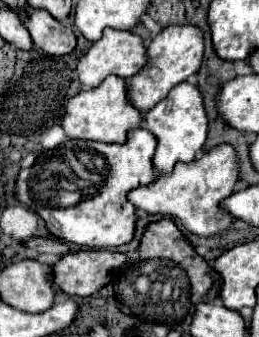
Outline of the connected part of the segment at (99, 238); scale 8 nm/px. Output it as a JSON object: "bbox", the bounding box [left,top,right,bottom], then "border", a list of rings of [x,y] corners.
{"bbox":[18,128,158,248],"border":[[[136,128],[128,134],[128,140],[124,144],[104,144],[100,142],[100,154],[106,158],[108,166],[110,166],[110,174],[106,178],[106,184],[102,186],[102,190],[72,206],[72,208],[60,208],[60,210],[52,210],[48,206],[38,206],[32,200],[32,190],[30,190],[30,178],[26,172],[20,174],[20,184],[18,184],[18,200],[22,204],[28,204],[30,208],[34,208],[46,222],[48,232],[56,238],[62,238],[66,242],[74,242],[80,246],[90,246],[90,248],[116,248],[120,244],[126,244],[134,238],[136,232],[136,206],[132,206],[132,202],[128,202],[128,192],[140,186],[148,186],[152,184],[158,176],[154,170],[154,152],[156,152],[156,136],[152,132],[148,132],[146,128]]]}

